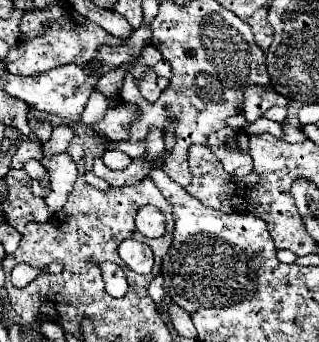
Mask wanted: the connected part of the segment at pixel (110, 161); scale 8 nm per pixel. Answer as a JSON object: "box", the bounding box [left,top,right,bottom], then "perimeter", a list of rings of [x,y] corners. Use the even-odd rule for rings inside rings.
{"box":[103,151,129,169],"perimeter":[[[105,151],[103,163],[105,163],[109,169],[125,169],[125,167],[129,165],[129,157],[123,155],[121,151]]]}

